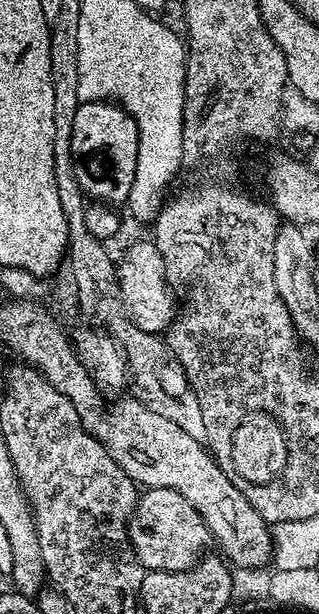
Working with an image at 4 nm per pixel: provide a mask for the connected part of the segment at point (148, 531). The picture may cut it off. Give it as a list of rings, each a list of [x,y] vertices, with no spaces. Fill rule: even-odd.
[[[145,489],[138,496],[133,518],[129,521],[129,542],[146,571],[174,573],[187,571],[206,556],[208,549],[205,548],[211,545],[211,538],[199,511],[195,511],[179,491]]]

